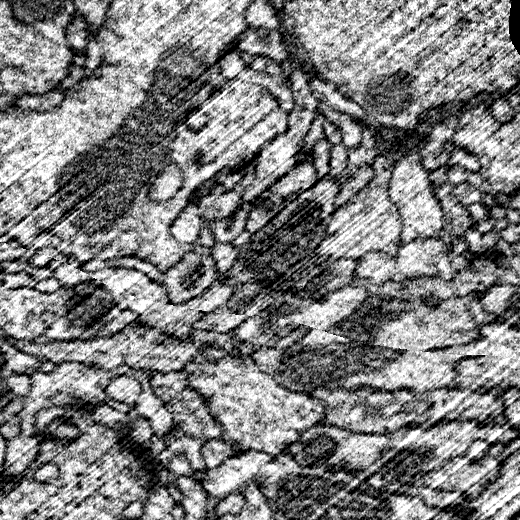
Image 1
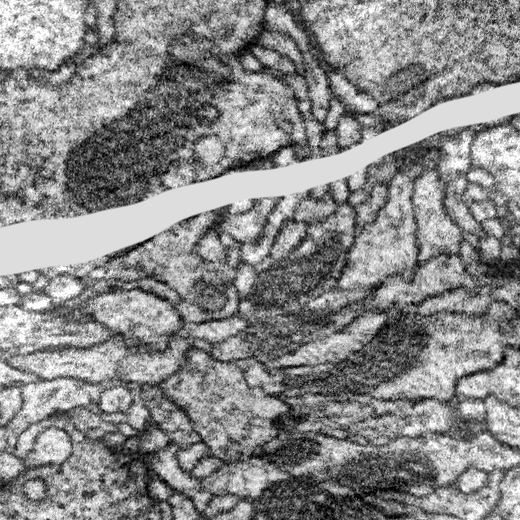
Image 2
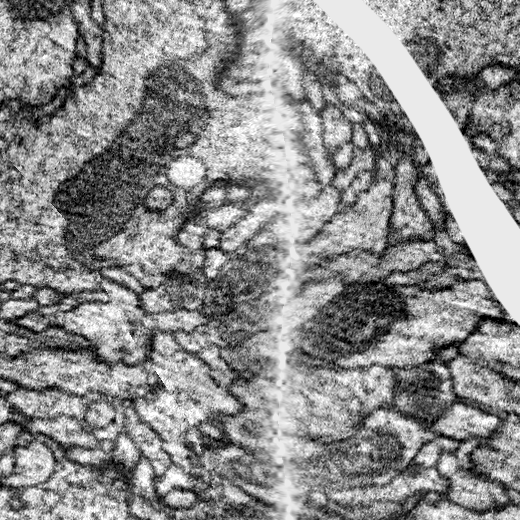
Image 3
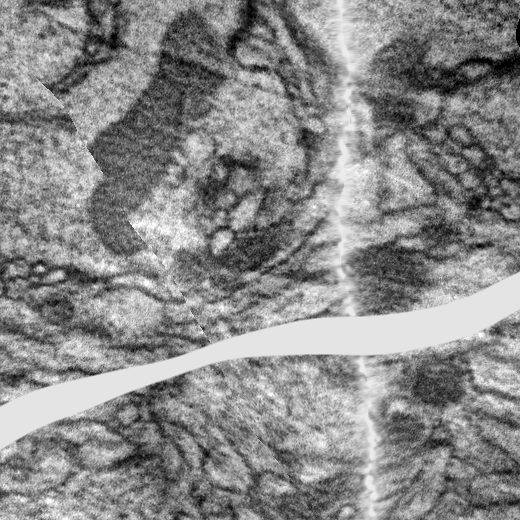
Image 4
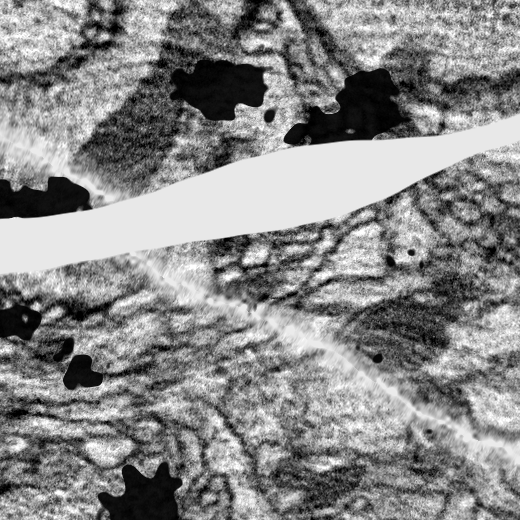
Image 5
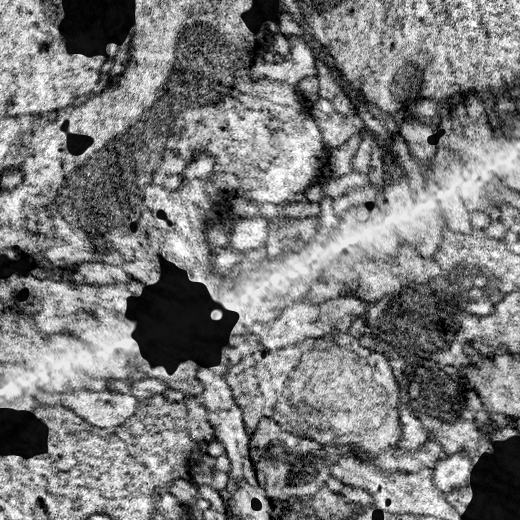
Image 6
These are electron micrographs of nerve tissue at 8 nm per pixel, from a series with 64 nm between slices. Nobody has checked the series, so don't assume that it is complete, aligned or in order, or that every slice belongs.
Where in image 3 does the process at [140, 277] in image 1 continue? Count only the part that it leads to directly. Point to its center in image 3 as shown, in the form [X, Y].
[112, 328]

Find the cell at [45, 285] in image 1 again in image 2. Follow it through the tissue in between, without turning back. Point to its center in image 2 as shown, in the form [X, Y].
[37, 302]

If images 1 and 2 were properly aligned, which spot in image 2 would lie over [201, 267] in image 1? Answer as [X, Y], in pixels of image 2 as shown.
[223, 288]

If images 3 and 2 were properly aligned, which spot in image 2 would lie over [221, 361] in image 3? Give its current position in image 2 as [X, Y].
[256, 369]

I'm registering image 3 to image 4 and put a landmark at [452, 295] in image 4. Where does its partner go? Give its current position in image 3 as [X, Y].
[445, 328]

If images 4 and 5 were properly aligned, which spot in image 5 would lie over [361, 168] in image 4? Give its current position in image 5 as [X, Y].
[376, 226]

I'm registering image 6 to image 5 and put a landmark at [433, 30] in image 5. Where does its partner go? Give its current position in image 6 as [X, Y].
[424, 48]

